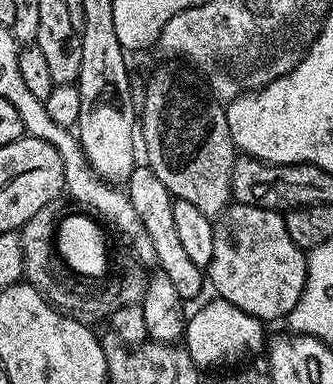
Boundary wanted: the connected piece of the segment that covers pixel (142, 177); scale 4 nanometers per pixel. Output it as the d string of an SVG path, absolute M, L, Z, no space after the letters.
M144 165L134 166L127 176L127 194L131 201L131 209L139 217L147 237L151 237L151 245L155 247L156 266L161 267L164 282L169 283L171 289L177 294L181 301L193 299L201 291L201 279L203 283L203 273L197 268L195 263L187 257L183 250L183 245L179 242L179 237L175 234L175 223L173 217L172 200L168 189L151 173L151 169Z

